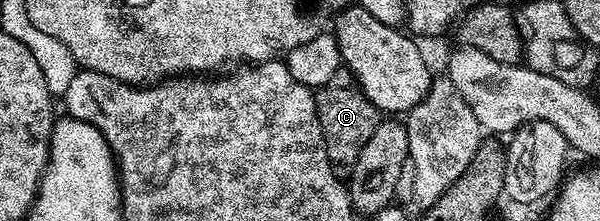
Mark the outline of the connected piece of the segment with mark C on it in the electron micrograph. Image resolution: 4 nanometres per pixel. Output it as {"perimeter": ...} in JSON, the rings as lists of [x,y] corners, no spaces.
{"perimeter":[[[341,68],[337,74],[329,80],[325,86],[315,91],[316,115],[322,128],[324,137],[324,151],[333,167],[351,168],[358,160],[358,152],[366,148],[366,140],[374,136],[374,128],[378,121],[378,111],[360,87],[356,84],[351,72],[347,68]]]}

